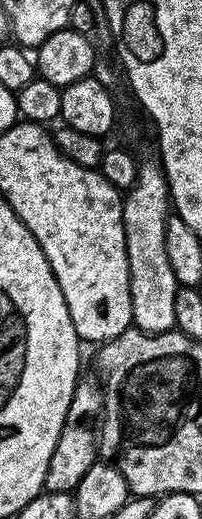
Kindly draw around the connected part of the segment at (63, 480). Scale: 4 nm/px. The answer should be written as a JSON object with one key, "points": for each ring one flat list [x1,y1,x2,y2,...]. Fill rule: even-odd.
{"points":[[80,381,75,385,73,401,69,405,69,413,65,413,65,421,61,429,61,437,57,437,57,445,53,449,53,457,49,457,49,469,45,469,44,488,49,491,74,492,75,487,89,473,91,466,97,462,97,431,105,414,105,400,98,382]]}

